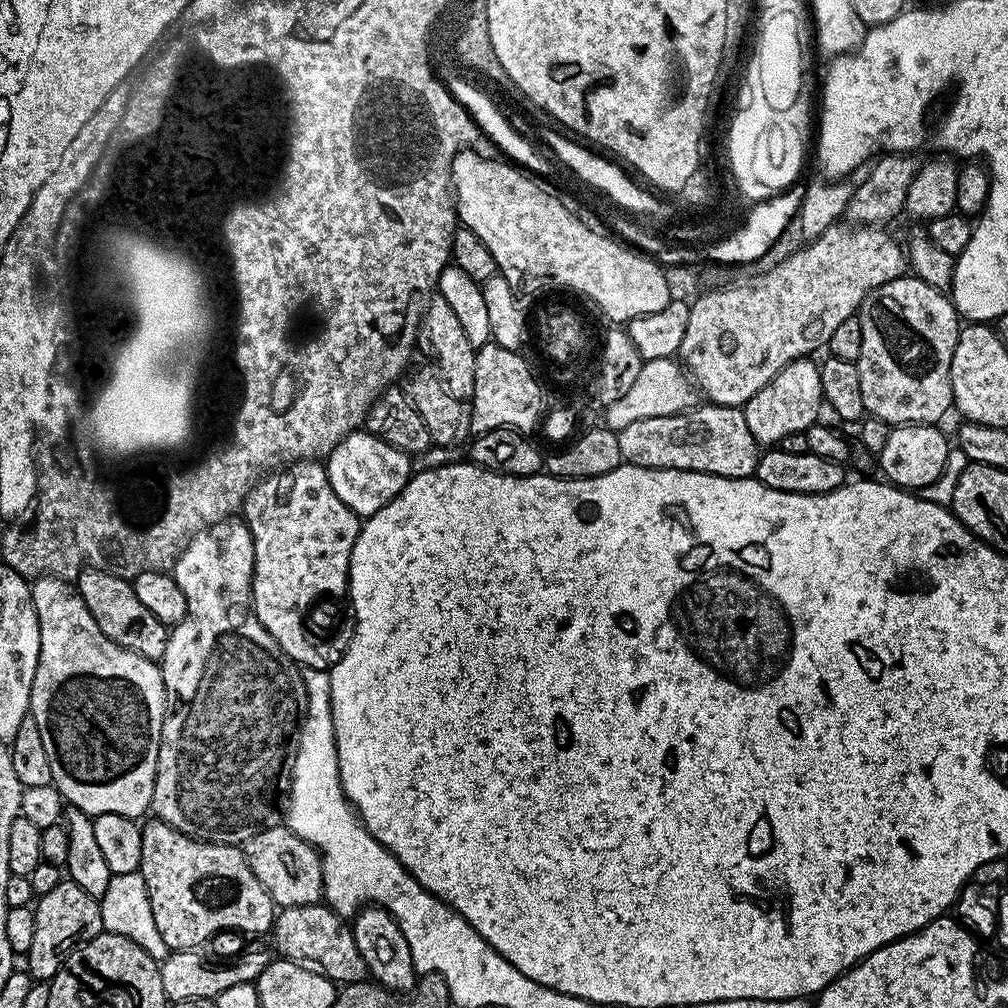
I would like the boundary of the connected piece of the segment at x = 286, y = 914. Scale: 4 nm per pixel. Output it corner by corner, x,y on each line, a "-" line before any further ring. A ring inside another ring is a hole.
323,903
280,908
274,916
270,940
275,951
283,959
311,966
329,976
337,986
358,984
368,976
368,967
362,954
358,954
358,946
354,942
351,927
346,923
345,917

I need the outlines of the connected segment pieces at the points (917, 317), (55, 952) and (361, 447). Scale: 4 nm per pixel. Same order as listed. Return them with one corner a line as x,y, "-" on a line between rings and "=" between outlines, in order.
913,274
878,286
864,296
860,304
862,354
856,359
858,378
862,382
862,402
865,413
885,420
890,426
901,424
935,424
953,407
950,362
962,327
961,317
943,291
927,285
=
67,878
61,879
60,884
50,890
50,894
39,897
35,902
34,940
30,942
30,950
26,953
26,971
33,981
48,982
64,965
64,957
85,940
92,940
100,935
104,923
99,899
86,894
82,886
=
367,430
349,432
343,440
338,441
326,457
326,467
328,481
334,494
338,494
340,501
361,518
373,516
375,512
382,510
382,506
386,506
386,502
390,502
405,488
409,476
414,472
409,453
403,452
401,448
390,446
381,436
375,436
374,433

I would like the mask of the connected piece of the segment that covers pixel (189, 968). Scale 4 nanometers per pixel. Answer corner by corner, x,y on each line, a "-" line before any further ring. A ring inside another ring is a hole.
267,943
257,948
248,948
237,954
233,960
224,960
219,964
216,960
207,960
200,950
169,951
165,960
159,961
162,974
162,990
168,995
169,1001
183,1002
186,1000
213,999
222,990
239,984
251,984
266,970
266,966
274,959
274,952

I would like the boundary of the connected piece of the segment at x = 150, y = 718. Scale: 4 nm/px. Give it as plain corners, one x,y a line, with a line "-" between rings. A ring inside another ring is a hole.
41,576
32,584
32,601
34,610
38,614
38,630
40,631
40,649
38,650
38,670
34,674
32,687
32,707
30,715
34,722
38,722
38,731
42,733
42,743
46,749
46,758
50,758
50,774
52,783
60,791
65,801
77,812
87,812
95,818
102,814
122,814
140,818
152,807
154,794
154,778
156,777
156,763
158,762
158,746
162,734
162,718
164,717
164,676
160,672
160,664
155,660
147,660
142,654
118,646
94,622
86,602
80,593
67,580
60,580
56,576

